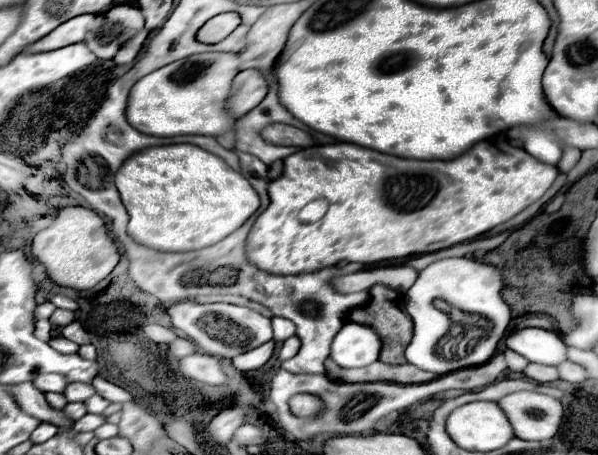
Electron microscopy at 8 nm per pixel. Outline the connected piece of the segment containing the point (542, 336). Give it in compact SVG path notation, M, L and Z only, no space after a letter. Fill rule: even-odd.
M513 329L505 337L507 349L523 355L527 361L543 363L543 365L559 365L567 359L567 347L559 339L555 331L545 329Z

